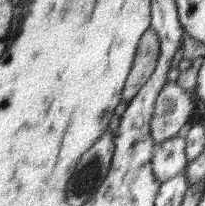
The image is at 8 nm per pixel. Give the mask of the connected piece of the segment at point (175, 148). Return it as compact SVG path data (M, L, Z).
M175 137L154 145L151 160L151 170L160 182L168 181L185 170L189 164L188 155L185 153L185 138Z

